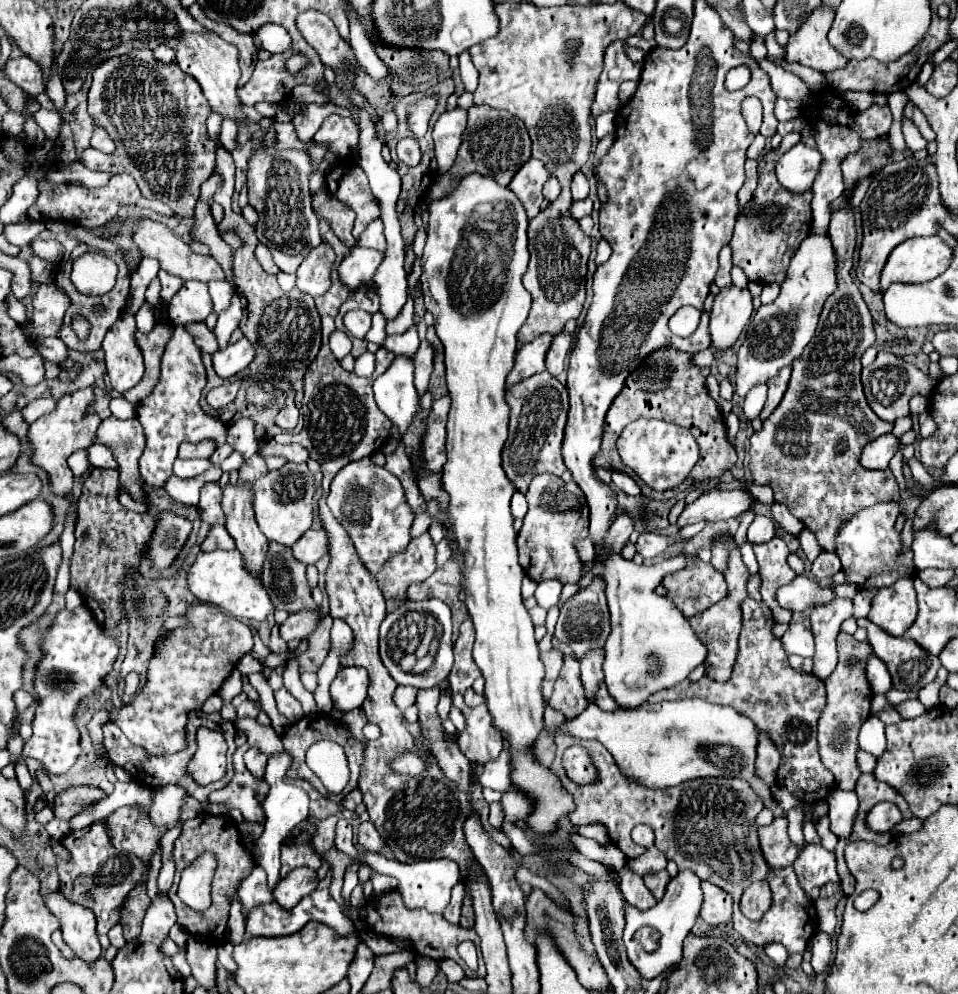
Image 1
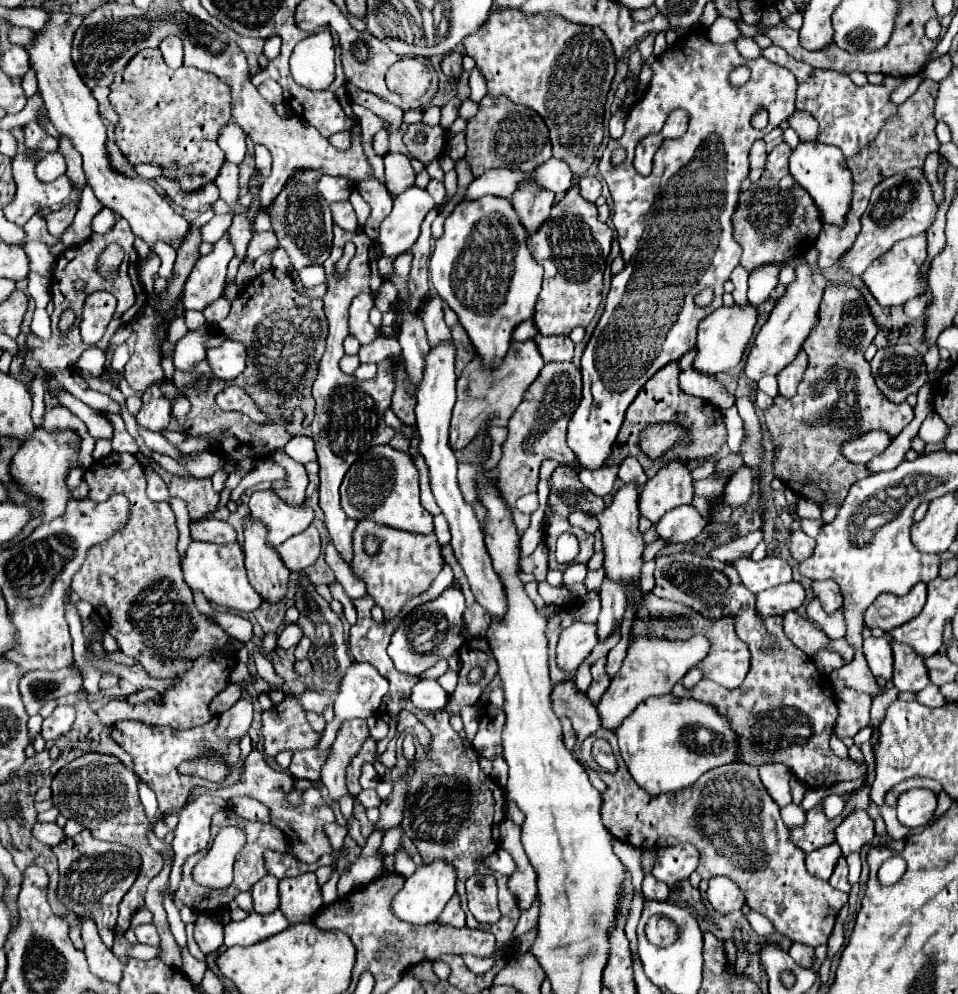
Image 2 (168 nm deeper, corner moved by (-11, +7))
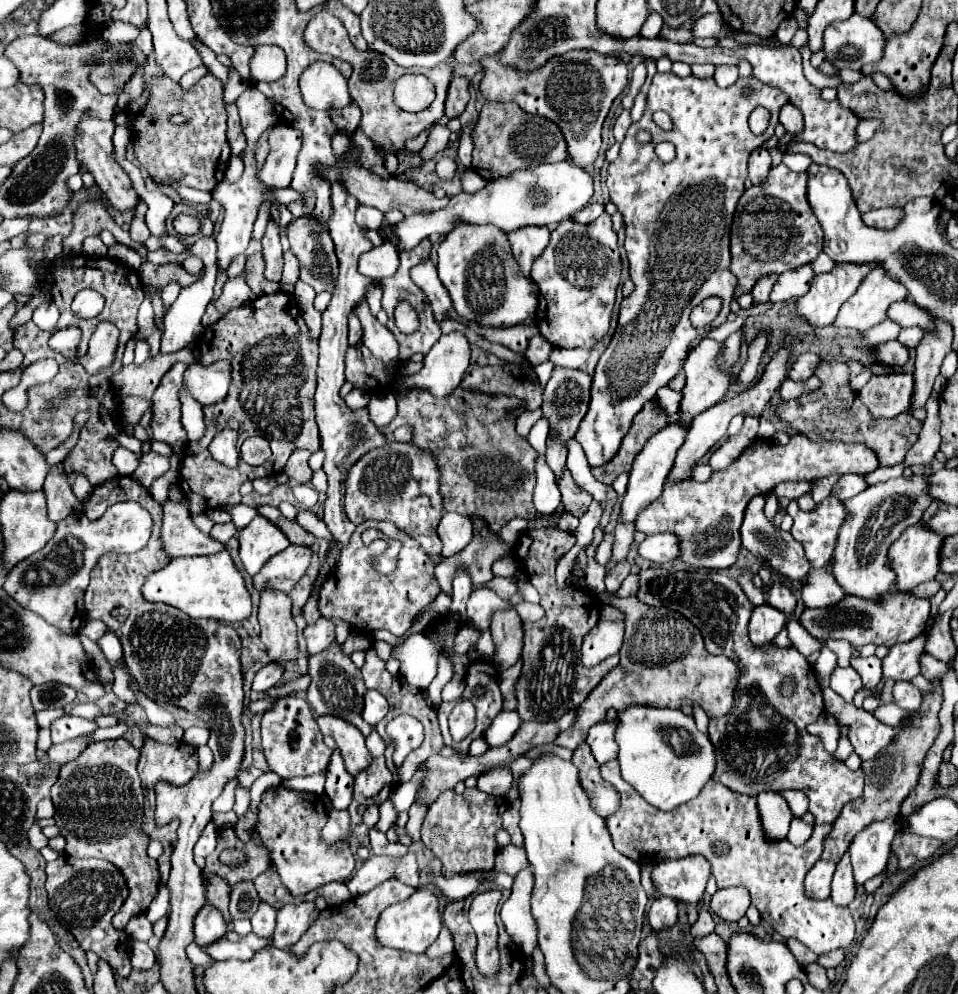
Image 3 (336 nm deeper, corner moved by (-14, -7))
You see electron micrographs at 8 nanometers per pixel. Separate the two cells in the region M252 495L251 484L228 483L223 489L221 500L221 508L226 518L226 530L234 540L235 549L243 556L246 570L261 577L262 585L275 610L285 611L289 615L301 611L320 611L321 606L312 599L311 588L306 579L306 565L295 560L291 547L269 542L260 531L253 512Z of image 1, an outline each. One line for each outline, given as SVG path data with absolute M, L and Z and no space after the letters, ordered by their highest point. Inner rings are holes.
M228 483L223 489L221 508L226 518L226 530L230 534L231 539L234 540L235 549L243 556L243 563L245 563L246 570L260 576L263 572L266 554L268 553L269 541L256 523L252 507L252 495L251 484L244 483L241 485L237 483L232 485Z
M269 542L268 553L260 577L275 610L285 611L289 615L301 611L320 611L321 606L312 599L311 588L306 579L306 569L306 565L295 560L291 547L283 547L282 544Z

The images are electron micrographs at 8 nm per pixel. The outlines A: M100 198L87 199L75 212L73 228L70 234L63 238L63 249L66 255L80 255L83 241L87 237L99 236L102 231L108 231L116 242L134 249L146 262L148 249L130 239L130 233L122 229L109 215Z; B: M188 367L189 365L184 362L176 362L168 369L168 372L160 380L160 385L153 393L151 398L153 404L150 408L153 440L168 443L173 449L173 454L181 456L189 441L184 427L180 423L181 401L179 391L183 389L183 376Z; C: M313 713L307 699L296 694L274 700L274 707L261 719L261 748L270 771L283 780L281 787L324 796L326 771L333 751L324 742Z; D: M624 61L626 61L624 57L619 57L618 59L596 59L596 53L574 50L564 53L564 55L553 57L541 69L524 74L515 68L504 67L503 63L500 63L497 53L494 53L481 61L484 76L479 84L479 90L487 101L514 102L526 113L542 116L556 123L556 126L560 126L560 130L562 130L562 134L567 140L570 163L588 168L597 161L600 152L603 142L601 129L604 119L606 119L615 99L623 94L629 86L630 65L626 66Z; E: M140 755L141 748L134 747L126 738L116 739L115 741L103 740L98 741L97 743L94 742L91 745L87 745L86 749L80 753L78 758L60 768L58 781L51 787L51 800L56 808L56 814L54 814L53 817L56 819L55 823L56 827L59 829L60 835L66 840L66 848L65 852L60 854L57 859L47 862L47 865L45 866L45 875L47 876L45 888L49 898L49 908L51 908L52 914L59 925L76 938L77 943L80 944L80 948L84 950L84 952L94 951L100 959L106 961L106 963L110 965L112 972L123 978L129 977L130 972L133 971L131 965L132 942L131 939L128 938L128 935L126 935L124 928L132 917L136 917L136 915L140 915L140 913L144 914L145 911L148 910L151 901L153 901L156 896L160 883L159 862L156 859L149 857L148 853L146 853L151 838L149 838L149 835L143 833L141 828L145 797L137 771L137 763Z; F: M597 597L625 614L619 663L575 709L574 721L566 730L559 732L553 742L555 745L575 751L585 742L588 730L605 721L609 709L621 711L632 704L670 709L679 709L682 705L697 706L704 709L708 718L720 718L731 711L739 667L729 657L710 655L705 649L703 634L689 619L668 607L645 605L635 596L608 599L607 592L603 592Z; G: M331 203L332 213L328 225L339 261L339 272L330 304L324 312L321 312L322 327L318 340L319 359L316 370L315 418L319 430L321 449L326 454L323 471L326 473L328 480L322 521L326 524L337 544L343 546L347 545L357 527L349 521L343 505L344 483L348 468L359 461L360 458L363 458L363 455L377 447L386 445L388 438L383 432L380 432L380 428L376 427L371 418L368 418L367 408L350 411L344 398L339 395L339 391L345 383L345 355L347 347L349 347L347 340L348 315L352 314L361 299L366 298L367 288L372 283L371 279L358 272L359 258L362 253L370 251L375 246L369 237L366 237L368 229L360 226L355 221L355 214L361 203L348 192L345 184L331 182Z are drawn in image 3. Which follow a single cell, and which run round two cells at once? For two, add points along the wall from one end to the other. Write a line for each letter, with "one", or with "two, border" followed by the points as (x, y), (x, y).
A: one
B: one
C: two, border (325, 772), (291, 776), (283, 780)
D: one
E: two, border (65, 851), (78, 858), (105, 859), (119, 871), (127, 894), (111, 923), (123, 930)
F: one
G: one

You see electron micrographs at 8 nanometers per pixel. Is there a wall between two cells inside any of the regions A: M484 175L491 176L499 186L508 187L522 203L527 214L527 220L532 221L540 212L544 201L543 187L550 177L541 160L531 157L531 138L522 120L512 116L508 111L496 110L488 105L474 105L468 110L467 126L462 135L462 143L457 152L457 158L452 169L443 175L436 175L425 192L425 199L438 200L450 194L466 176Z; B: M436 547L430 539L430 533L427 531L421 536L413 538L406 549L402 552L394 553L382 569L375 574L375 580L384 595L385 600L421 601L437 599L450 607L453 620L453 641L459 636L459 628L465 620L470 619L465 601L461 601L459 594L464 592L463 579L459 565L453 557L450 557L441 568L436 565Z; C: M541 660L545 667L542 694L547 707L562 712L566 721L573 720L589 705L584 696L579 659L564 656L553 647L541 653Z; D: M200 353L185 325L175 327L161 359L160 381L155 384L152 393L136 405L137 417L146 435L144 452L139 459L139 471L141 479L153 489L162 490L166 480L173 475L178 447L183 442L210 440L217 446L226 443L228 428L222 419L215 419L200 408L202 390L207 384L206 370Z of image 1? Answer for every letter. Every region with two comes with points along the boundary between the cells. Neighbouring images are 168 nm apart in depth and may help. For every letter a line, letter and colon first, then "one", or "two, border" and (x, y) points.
A: two, border (530, 156), (507, 183), (507, 186)
B: two, border (437, 569), (427, 578), (413, 583), (406, 590), (409, 599)
C: two, border (565, 656), (556, 679), (547, 701)
D: one

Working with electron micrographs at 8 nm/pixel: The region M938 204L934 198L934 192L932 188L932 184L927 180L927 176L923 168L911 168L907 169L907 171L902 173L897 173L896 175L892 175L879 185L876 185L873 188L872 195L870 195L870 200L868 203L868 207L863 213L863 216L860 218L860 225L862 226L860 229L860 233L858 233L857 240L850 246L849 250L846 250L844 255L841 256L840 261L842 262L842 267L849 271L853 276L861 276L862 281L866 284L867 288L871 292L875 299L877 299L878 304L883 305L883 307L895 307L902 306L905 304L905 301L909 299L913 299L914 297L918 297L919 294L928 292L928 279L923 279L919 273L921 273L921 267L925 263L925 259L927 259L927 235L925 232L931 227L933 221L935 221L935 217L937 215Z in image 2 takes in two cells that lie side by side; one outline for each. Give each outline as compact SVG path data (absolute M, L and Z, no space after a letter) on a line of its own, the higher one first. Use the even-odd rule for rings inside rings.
M923 168L907 169L881 181L873 188L868 207L860 218L862 227L857 240L840 258L842 267L853 276L862 275L873 261L892 249L897 242L925 234L935 221L937 209L932 184L927 180Z
M920 233L897 242L892 249L882 253L881 257L873 261L860 276L878 304L886 308L902 306L905 301L928 292L928 279L923 279L919 275L927 254L927 235Z

